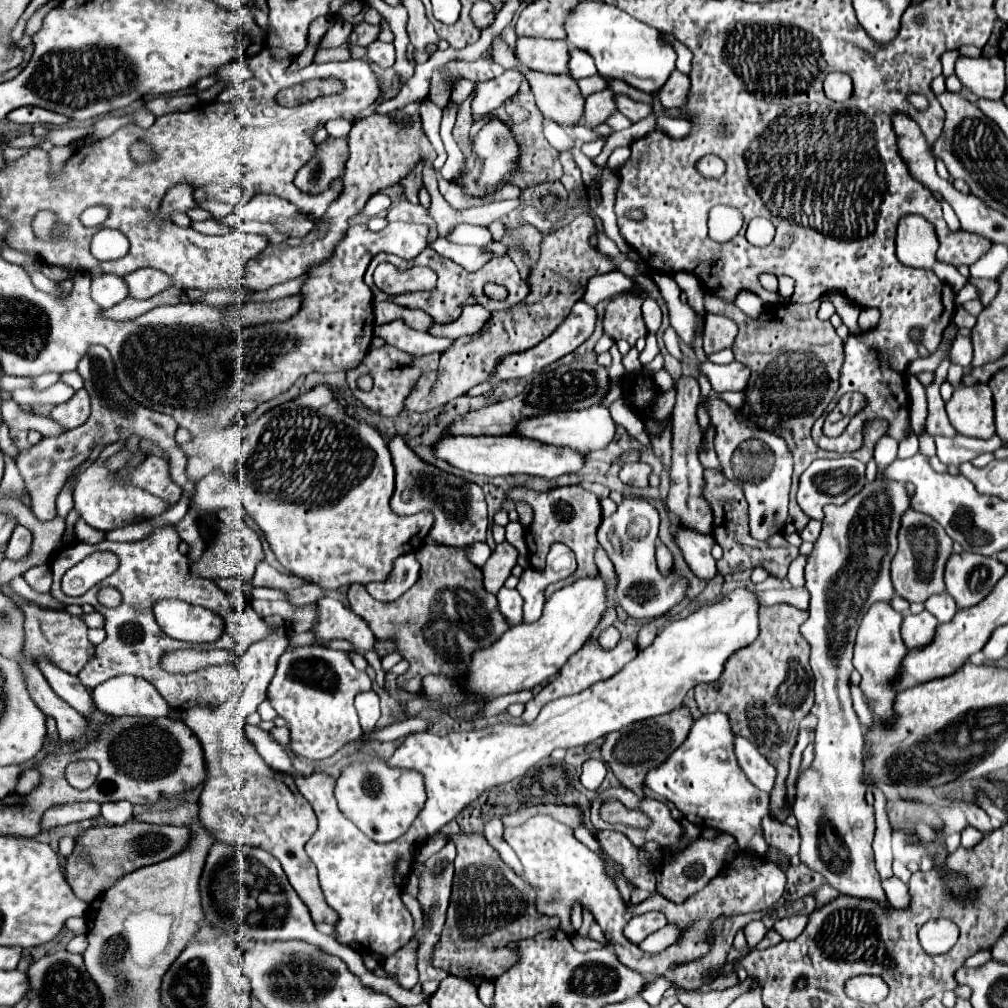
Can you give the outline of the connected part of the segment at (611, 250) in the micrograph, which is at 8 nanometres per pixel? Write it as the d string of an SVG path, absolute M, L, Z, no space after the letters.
M590 212L590 214L592 214L592 218L594 218L594 222L596 222L596 234L598 234L598 250L600 250L600 252L604 252L604 254L608 254L610 258L618 258L620 250L618 250L616 242L614 242L612 238L608 238L608 236L606 236L606 232L604 232L604 226L602 226L602 220L600 220L600 216L596 216L594 212Z

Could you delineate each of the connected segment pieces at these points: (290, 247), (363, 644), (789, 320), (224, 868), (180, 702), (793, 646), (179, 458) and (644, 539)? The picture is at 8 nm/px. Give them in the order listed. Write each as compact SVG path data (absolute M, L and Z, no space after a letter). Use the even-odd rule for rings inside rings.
M408 104L402 110L394 110L390 114L370 114L354 122L348 138L350 158L346 162L344 188L342 194L330 204L330 210L326 210L326 214L322 216L320 228L312 228L304 238L288 238L282 244L270 244L262 254L258 254L258 258L252 258L246 266L244 288L266 290L268 286L294 280L302 276L308 266L330 258L336 242L344 236L348 228L348 220L366 206L372 194L402 180L418 160L432 162L436 158L432 144L422 132L418 104Z
M322 598L316 604L320 610L320 620L312 628L318 634L318 640L314 644L320 644L320 640L342 638L364 650L374 646L376 638L374 634L370 634L366 620L358 618L358 614L354 614L342 602L332 600L332 598Z
M712 296L712 298L706 298L706 312L716 312L716 314L726 314L728 318L732 318L736 324L738 324L738 336L736 336L736 344L732 346L734 350L734 356L738 362L750 366L752 370L752 376L750 376L750 386L746 390L746 404L744 404L744 412L754 418L754 422L762 424L764 428L780 434L786 442L788 442L788 448L790 452L794 454L794 476L792 476L792 498L790 498L790 518L792 522L796 524L798 530L802 530L806 526L806 522L810 518L806 518L806 514L800 510L800 506L796 504L796 498L794 498L794 490L796 490L796 484L798 484L798 478L800 474L808 468L808 464L816 458L828 458L828 452L820 450L814 442L812 442L812 436L810 436L810 428L814 424L814 416L812 412L824 412L824 408L830 404L832 396L836 394L838 390L838 378L840 378L840 368L842 368L842 362L844 362L844 342L840 338L836 338L834 334L834 328L830 321L822 321L817 318L817 312L819 310L821 301L815 300L808 304L796 304L789 303L788 305L768 305L764 312L762 312L762 318L746 318L746 314L742 314L738 310L736 304L732 302L726 302L718 296Z
M214 842L206 864L204 872L200 878L200 896L202 896L202 910L204 910L204 920L220 930L222 934L244 934L250 940L306 940L312 944L322 946L330 954L338 954L344 962L348 962L348 968L362 978L364 984L370 984L370 988L386 992L392 996L400 1006L414 1006L422 1004L424 1000L430 998L426 992L414 992L408 988L398 986L394 980L388 978L378 978L372 972L368 972L362 964L362 956L344 946L338 944L334 938L320 934L314 928L314 922L310 918L308 908L304 902L298 898L294 888L290 886L280 862L270 854L260 848L252 846L232 846L226 842Z
M162 526L156 528L148 538L140 540L140 542L110 542L104 540L100 544L82 544L82 542L72 542L68 546L64 546L52 560L52 574L54 574L54 582L52 582L52 590L50 594L64 602L66 605L92 604L104 618L106 618L106 640L100 642L96 646L96 656L90 660L90 664L86 664L86 668L78 674L80 682L86 688L96 688L98 684L106 682L108 678L120 676L120 674L132 674L132 676L140 676L144 680L148 680L160 694L162 698L170 704L170 708L177 710L187 710L192 706L216 706L216 704L234 704L236 710L236 702L240 696L240 656L248 650L250 644L262 640L264 636L270 634L270 626L256 614L247 603L244 595L228 595L222 592L212 580L204 580L204 578L192 578L188 568L190 562L184 554L180 554L178 550L180 538L174 532L174 528L170 526ZM98 550L110 550L118 556L120 564L118 570L114 574L110 574L108 578L104 578L100 584L96 584L94 588L90 588L84 596L80 598L72 598L66 596L60 588L60 580L64 576L64 572L68 568L72 568L76 562L84 560L86 556L90 556L92 552ZM112 586L122 594L122 602L116 608L106 608L98 602L98 592L100 588ZM166 598L180 598L188 604L198 604L202 608L206 608L210 604L212 598L212 610L216 614L220 614L224 618L224 634L220 640L212 642L210 648L202 646L202 644L190 644L190 642L180 642L180 640L172 640L168 638L160 626L156 624L154 618L154 604ZM232 607L246 607L244 611L235 610ZM182 648L196 648L196 650L228 650L230 654L236 656L236 662L228 662L226 666L206 666L200 668L196 672L188 672L188 674L170 674L162 668L160 660L164 654L174 652L174 650L182 650Z
M774 604L758 610L760 634L752 646L744 646L738 654L732 654L726 660L722 678L718 682L698 684L694 688L696 702L702 714L724 712L730 718L734 734L748 738L762 756L778 770L774 790L770 794L770 814L784 822L790 810L784 810L784 780L788 776L788 760L796 744L798 728L802 718L810 712L814 704L814 678L810 674L808 654L810 646L800 634L800 624L808 618L808 612L802 612L790 604Z
M92 346L86 352L86 356L80 360L78 372L84 378L86 392L92 398L92 416L88 418L88 422L70 430L70 432L64 432L62 436L42 438L38 444L34 444L26 450L20 450L14 458L22 478L26 482L26 488L28 488L28 494L32 500L34 516L42 522L52 520L56 516L54 502L56 502L56 496L60 494L60 490L66 482L66 476L70 474L70 470L80 466L80 462L84 462L90 456L90 452L96 444L112 444L118 440L126 440L132 434L138 434L140 438L152 440L154 444L158 444L162 450L166 450L170 454L170 480L174 484L182 486L188 496L192 496L194 484L186 478L186 456L182 454L182 450L174 442L174 434L178 428L174 418L140 406L122 390L122 386L116 378L116 370L114 370L114 362L110 358L110 352L104 346Z
M624 498L620 504L618 504L618 510L610 516L610 518L604 518L600 528L598 528L598 542L600 546L606 550L608 558L612 560L614 564L614 570L616 570L616 578L618 578L618 586L616 586L616 596L618 596L618 604L624 608L624 612L634 618L634 620L654 620L654 618L660 618L662 614L666 614L670 608L678 606L680 602L686 600L686 592L690 588L690 582L688 578L680 576L676 570L668 572L668 574L662 574L660 568L658 568L658 562L656 562L656 538L658 538L658 524L660 524L660 518L658 518L658 512L656 508L648 502L648 500L642 500L642 498Z

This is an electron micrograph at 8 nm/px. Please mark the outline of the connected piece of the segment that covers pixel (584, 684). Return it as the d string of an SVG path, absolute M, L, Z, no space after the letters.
M620 640L618 646L612 648L612 650L602 650L602 648L598 646L598 642L586 642L572 658L568 658L568 662L566 662L566 666L562 666L560 674L558 674L548 686L544 686L544 688L540 690L540 694L536 694L534 700L530 700L530 702L526 704L526 710L524 710L524 714L522 714L522 720L524 720L526 724L530 724L530 722L536 720L538 712L540 712L550 700L556 700L556 698L562 698L562 696L570 696L570 694L578 694L578 692L586 690L588 686L592 686L592 684L596 684L596 682L600 682L600 680L608 680L610 676L614 676L616 672L620 672L636 654L638 654L638 648L636 648L630 640Z

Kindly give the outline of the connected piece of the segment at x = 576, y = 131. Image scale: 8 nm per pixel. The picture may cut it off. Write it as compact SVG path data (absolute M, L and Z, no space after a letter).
M583 123L578 124L572 128L572 133L575 136L578 143L585 143L590 141L595 141L600 138L599 135L595 134L593 131L588 130Z

